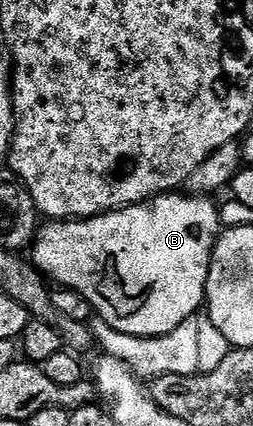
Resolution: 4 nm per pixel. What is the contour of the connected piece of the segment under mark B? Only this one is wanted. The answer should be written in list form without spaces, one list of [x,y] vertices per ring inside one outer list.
[[[171,192],[159,194],[157,198],[150,198],[135,206],[123,206],[121,210],[109,210],[106,214],[97,214],[94,218],[50,220],[37,231],[32,243],[32,251],[34,250],[32,261],[51,283],[58,282],[54,284],[67,290],[80,292],[80,296],[84,296],[84,300],[90,302],[95,315],[102,317],[112,328],[136,337],[164,336],[165,333],[172,332],[174,328],[179,328],[184,321],[195,317],[199,313],[197,310],[203,309],[206,301],[210,261],[214,255],[214,246],[218,243],[220,233],[220,210],[217,205],[213,206],[210,202],[213,201],[206,196],[195,196],[189,192]]]

